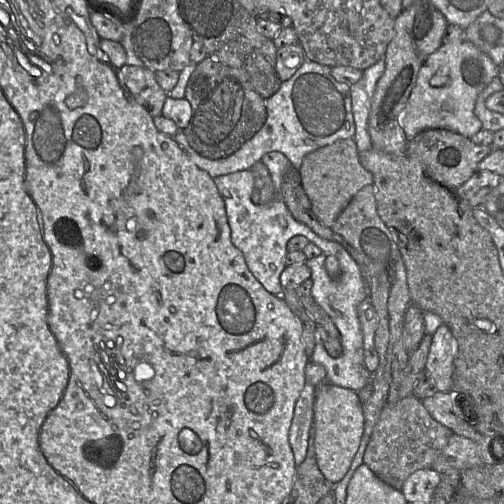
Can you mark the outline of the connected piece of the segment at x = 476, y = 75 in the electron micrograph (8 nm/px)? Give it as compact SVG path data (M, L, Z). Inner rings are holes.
M443 42L420 68L404 108L401 126L408 140L427 129L448 129L469 139L478 133L483 127L474 113L476 99L498 71L499 67L471 42ZM434 75L448 76L450 80L444 86L433 87L430 80Z

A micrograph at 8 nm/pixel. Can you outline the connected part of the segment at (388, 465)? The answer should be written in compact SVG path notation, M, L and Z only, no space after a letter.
M411 395L399 399L393 406L383 407L365 450L363 462L384 483L401 490L405 480L412 473L421 469L431 469L453 435L454 433L449 428L431 417L424 408L422 400Z

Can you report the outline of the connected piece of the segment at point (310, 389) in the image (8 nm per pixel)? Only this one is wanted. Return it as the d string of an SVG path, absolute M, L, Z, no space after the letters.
M306 382L295 404L294 414L289 430L289 443L294 455L296 467L307 454L309 438L314 424L314 401L317 387Z

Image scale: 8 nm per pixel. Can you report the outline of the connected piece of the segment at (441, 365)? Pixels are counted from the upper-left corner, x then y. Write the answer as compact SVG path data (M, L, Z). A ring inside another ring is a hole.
M446 324L440 325L432 335L425 371L428 372L437 391L449 392L453 389L456 340Z

